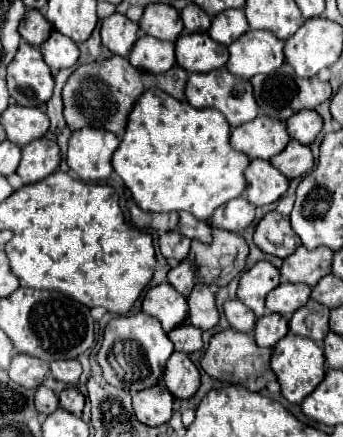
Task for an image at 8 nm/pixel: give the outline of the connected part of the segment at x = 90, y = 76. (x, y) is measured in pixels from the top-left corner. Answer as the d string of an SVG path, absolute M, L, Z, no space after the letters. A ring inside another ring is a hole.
M109 57L103 61L93 61L87 65L81 65L73 71L69 81L63 87L63 103L65 103L65 121L69 129L81 129L81 127L101 127L111 133L115 133L119 139L125 133L127 117L139 99L139 95L149 87L161 87L171 97L183 101L185 99L185 83L189 79L189 73L183 71L183 67L173 65L163 75L145 75L141 69L135 69L127 57Z

